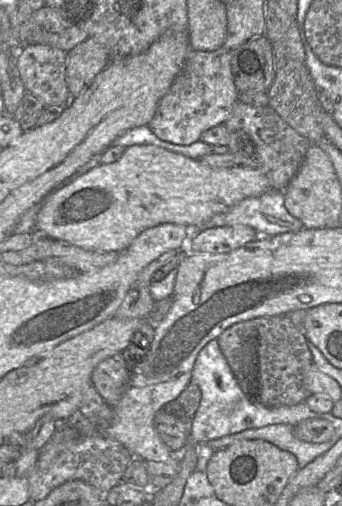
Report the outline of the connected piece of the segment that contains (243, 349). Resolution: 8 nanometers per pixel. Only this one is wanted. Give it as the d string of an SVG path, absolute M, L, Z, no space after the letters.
M287 314L236 323L218 337L220 348L244 393L265 406L296 405L312 394L306 375L313 365L308 339Z

